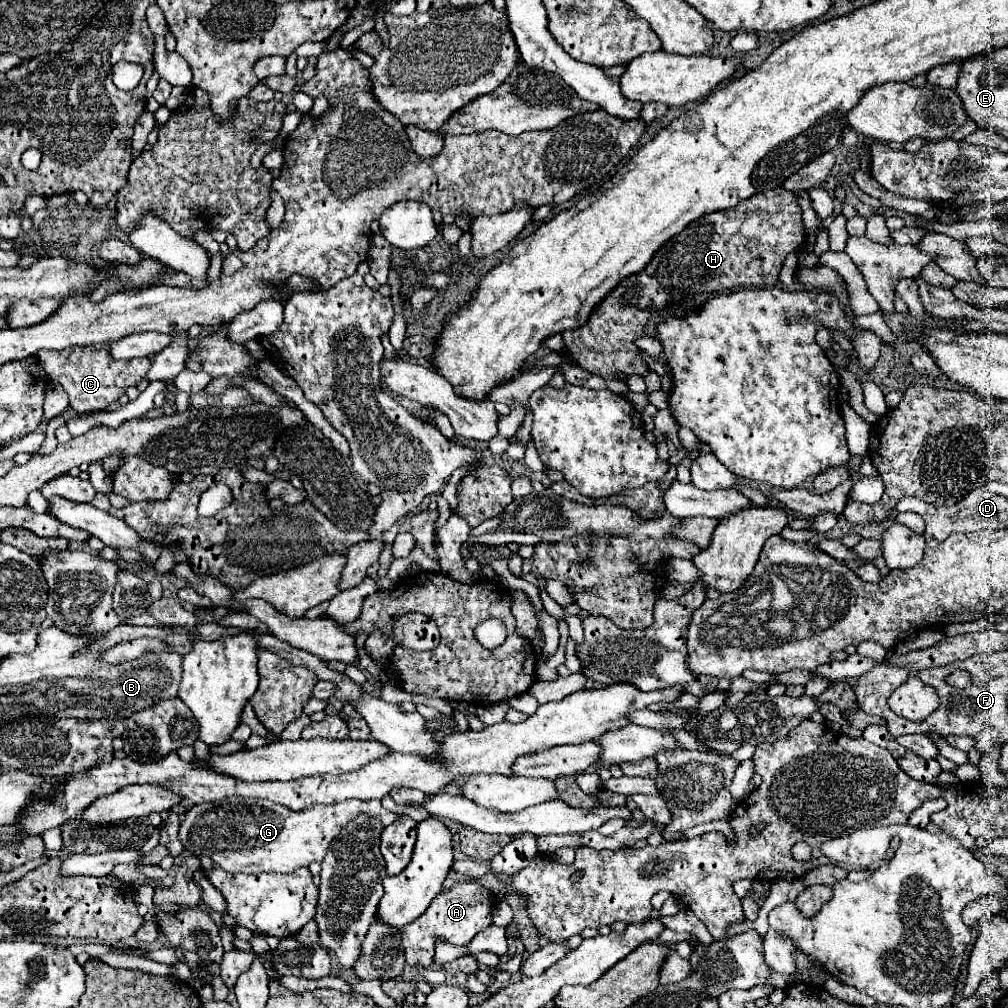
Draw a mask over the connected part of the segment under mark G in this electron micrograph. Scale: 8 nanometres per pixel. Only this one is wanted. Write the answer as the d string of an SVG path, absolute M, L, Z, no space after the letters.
M233 795L217 803L193 805L179 825L179 841L191 855L209 857L231 873L293 873L299 867L321 863L329 843L359 813L375 815L383 825L399 819L399 813L387 811L377 799L361 803L353 799L337 805L315 805L301 811L289 811L279 803Z

